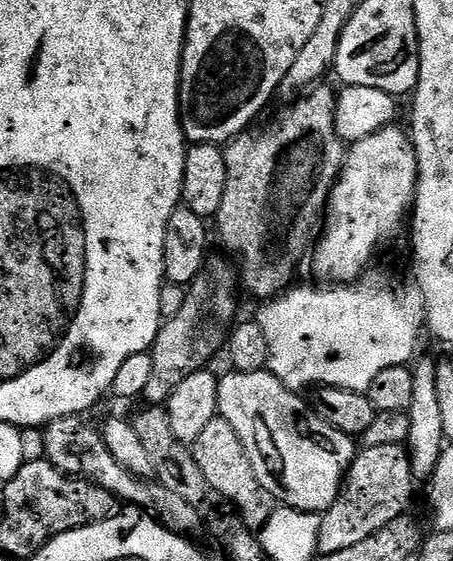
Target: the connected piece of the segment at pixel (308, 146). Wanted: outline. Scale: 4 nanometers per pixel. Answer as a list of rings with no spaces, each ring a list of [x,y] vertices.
[[[327,85],[312,86],[310,90],[306,92],[306,94],[304,94],[302,97],[299,97],[299,98],[304,97],[304,99],[299,99],[296,101],[295,104],[292,105],[292,107],[285,108],[284,111],[281,112],[280,115],[277,116],[275,120],[272,121],[272,123],[267,123],[264,125],[264,127],[256,126],[254,129],[248,129],[244,131],[243,134],[238,135],[238,137],[236,137],[235,139],[230,140],[230,142],[228,142],[225,147],[224,155],[227,161],[227,188],[225,189],[225,201],[221,201],[221,209],[219,210],[219,214],[217,216],[217,222],[219,222],[219,235],[221,238],[223,238],[223,243],[225,246],[228,247],[229,250],[237,251],[240,257],[244,259],[243,271],[241,267],[242,278],[243,275],[245,278],[247,278],[247,283],[249,286],[251,286],[252,293],[255,294],[257,298],[263,299],[262,301],[270,301],[284,294],[284,292],[286,292],[288,288],[290,288],[292,284],[296,282],[295,274],[297,274],[299,271],[299,263],[305,262],[306,259],[308,262],[309,256],[312,254],[315,244],[318,243],[320,235],[322,235],[325,230],[325,220],[328,218],[329,215],[329,204],[331,202],[331,193],[332,191],[335,190],[335,185],[339,181],[339,176],[343,174],[343,166],[347,161],[347,154],[349,151],[348,148],[345,146],[345,140],[343,136],[340,135],[339,133],[339,125],[336,122],[337,95],[335,91],[331,92],[329,88],[323,86]]]

